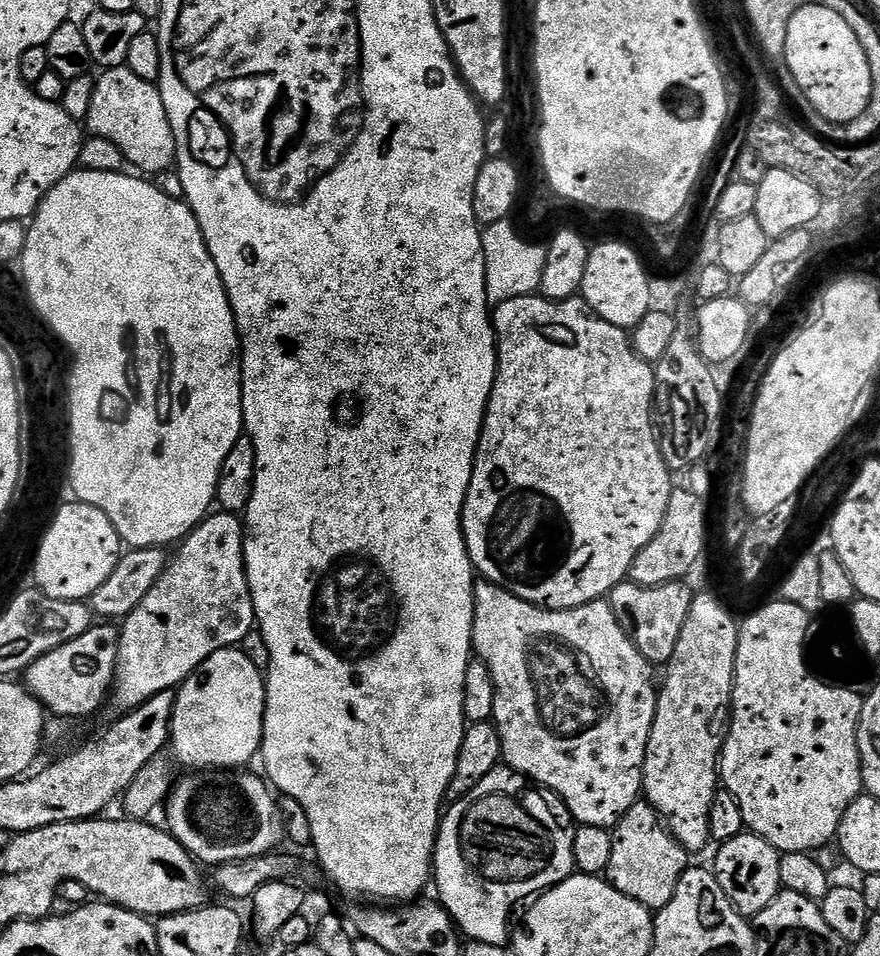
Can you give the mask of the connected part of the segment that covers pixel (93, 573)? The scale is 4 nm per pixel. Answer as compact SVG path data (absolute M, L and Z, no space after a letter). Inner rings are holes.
M79 502L61 503L60 520L52 528L52 536L44 540L44 552L40 552L38 582L35 587L50 598L59 600L87 601L114 574L122 555L122 541L118 530L98 510L89 504Z

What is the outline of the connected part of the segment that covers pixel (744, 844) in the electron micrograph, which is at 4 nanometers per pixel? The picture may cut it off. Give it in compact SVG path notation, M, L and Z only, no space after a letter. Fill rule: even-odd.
M743 831L739 836L723 841L716 852L716 881L730 898L737 912L745 918L754 918L782 891L780 883L780 858L775 846L755 832Z

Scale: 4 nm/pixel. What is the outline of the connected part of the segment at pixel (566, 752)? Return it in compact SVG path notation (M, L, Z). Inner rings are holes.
M481 579L474 587L472 647L475 655L486 662L492 685L496 687L492 720L500 735L503 763L539 787L556 793L577 825L611 829L641 799L646 750L658 695L657 681L652 681L653 665L636 649L618 622L611 603L602 599L566 610L537 608ZM538 632L550 632L582 646L612 696L612 710L604 712L600 728L576 740L558 740L544 728L538 728L532 688L528 686L524 666L524 660L530 660L530 634Z

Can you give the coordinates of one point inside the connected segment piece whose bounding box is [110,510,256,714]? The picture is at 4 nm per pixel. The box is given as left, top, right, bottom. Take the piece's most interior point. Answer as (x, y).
(202, 603)

